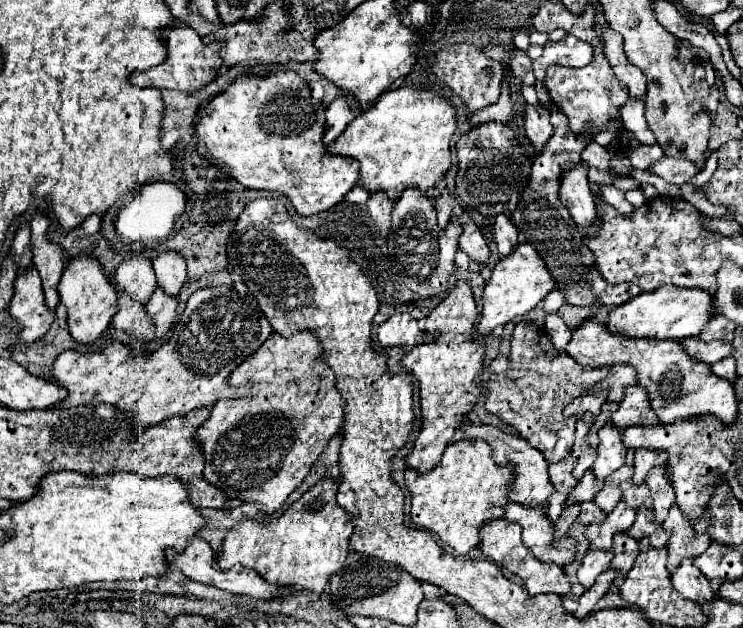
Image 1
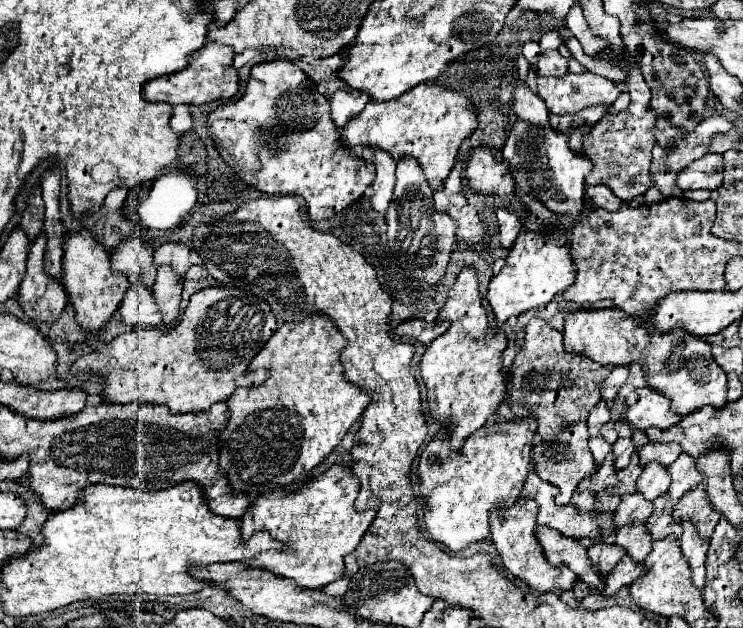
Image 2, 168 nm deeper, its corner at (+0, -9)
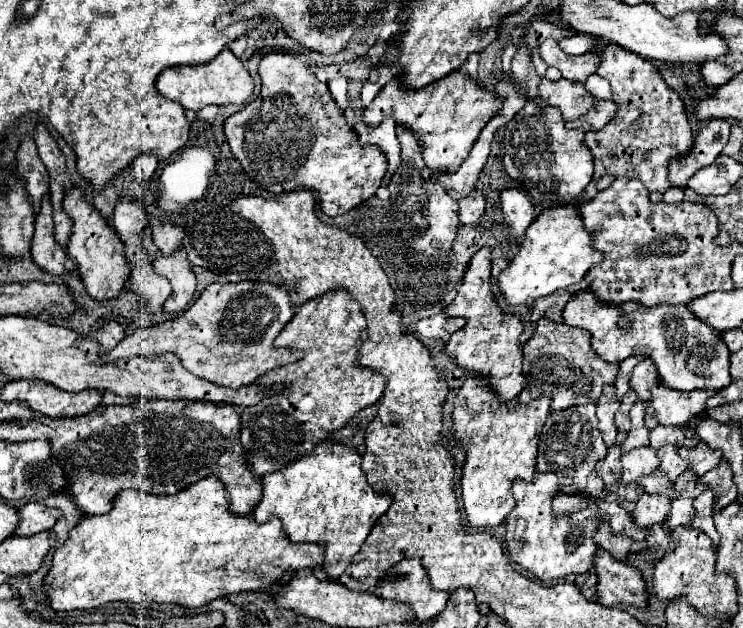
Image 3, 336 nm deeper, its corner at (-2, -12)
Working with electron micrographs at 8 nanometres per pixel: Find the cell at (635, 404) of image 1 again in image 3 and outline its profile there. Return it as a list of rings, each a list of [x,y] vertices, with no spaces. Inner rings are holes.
[[[656,384],[652,388],[652,408],[656,412],[658,424],[672,426],[672,424],[686,424],[704,410],[704,402],[714,396],[716,392],[710,390],[694,390],[694,392],[680,392],[666,388],[664,384]]]

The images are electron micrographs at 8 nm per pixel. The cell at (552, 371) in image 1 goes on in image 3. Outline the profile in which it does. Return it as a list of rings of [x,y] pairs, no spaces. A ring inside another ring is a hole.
[[[542,318],[534,336],[524,344],[524,378],[526,388],[520,392],[518,402],[528,404],[540,396],[552,398],[552,410],[586,404],[602,396],[604,384],[614,384],[618,364],[604,362],[590,344],[590,332],[570,328],[564,322],[550,322]]]

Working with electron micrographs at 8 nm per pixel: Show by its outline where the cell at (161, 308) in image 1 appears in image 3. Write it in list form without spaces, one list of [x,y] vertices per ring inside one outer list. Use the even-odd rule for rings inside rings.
[[[180,248],[178,252],[170,254],[170,256],[162,256],[158,254],[158,258],[154,260],[154,270],[162,276],[166,276],[172,284],[172,294],[168,296],[164,310],[170,314],[178,314],[182,312],[196,288],[196,276],[190,268],[190,262],[186,258],[186,250]]]

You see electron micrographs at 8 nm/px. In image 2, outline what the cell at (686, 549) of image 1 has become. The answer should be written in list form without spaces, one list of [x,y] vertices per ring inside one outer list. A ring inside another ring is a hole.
[[[698,485],[696,489],[688,491],[680,503],[674,507],[674,519],[676,521],[692,521],[700,539],[708,541],[714,533],[714,527],[718,523],[718,515],[712,509],[712,505],[706,501],[706,493],[704,487]]]

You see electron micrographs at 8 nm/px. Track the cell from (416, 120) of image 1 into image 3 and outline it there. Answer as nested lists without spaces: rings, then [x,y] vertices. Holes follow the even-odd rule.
[[[454,70],[450,76],[420,88],[418,92],[406,92],[398,80],[390,80],[364,110],[362,118],[370,126],[380,124],[388,114],[408,126],[424,144],[424,162],[436,172],[454,172],[468,156],[472,144],[478,140],[486,122],[502,108],[502,98],[484,90],[474,78]]]

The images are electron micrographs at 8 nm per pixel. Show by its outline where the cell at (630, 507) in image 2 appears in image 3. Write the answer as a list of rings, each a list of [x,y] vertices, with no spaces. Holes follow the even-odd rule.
[[[656,468],[650,474],[642,476],[640,478],[640,486],[642,486],[644,492],[650,492],[650,494],[668,494],[668,496],[674,496],[674,482],[660,468]]]

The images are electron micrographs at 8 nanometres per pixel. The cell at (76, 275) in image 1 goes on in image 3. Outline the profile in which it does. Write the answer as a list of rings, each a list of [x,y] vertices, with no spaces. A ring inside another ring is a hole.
[[[70,188],[66,192],[64,210],[72,220],[72,232],[70,232],[70,240],[66,244],[66,250],[78,264],[80,278],[86,286],[86,292],[96,300],[116,298],[122,292],[124,282],[130,276],[130,266],[124,256],[124,244],[122,244],[120,236],[100,216],[100,212],[84,200],[84,192],[80,188]]]

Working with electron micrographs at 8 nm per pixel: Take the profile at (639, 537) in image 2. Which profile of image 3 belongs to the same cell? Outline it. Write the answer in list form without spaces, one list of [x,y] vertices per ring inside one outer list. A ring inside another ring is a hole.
[[[642,492],[642,496],[636,502],[636,510],[632,514],[638,524],[650,528],[650,526],[666,520],[668,512],[670,512],[668,496],[650,496],[650,494]]]

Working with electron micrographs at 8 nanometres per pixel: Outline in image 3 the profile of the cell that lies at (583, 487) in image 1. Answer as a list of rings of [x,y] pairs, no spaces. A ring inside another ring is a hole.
[[[618,434],[616,444],[612,444],[612,446],[608,448],[606,458],[596,464],[596,470],[598,470],[600,478],[602,478],[606,484],[614,484],[614,482],[618,482],[618,480],[622,478],[622,464],[620,464],[620,454],[622,454],[622,450],[620,450],[620,442],[622,442],[622,434]]]

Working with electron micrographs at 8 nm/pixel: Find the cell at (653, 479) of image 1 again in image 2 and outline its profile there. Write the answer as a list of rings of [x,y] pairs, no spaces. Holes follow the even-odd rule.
[[[680,453],[680,457],[672,465],[668,465],[668,473],[670,473],[668,493],[672,505],[676,505],[676,501],[680,501],[684,493],[702,483],[702,473],[696,469],[694,459],[686,453]]]

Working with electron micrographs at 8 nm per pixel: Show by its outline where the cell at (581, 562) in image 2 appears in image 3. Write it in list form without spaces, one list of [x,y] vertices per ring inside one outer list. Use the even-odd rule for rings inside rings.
[[[610,552],[604,558],[596,556],[594,568],[598,574],[598,602],[602,606],[632,604],[636,608],[648,608],[650,594],[638,568],[624,560],[614,560]]]

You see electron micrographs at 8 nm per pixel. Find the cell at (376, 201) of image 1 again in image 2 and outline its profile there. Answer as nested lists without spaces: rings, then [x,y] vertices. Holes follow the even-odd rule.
[[[366,147],[362,151],[362,157],[364,157],[364,161],[370,161],[376,167],[376,177],[374,177],[374,183],[370,185],[372,209],[380,215],[386,215],[388,205],[392,201],[394,181],[396,181],[396,175],[394,175],[396,161],[392,161],[392,155],[388,155],[380,149],[372,149],[372,147]]]

